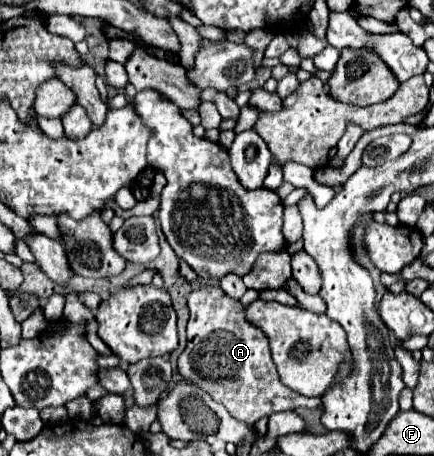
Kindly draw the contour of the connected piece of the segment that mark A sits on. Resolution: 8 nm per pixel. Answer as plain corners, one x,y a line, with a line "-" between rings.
200,285
188,295
188,345
178,355
178,373
184,381
204,389
214,401
222,403
228,413
254,425
258,419
278,411
298,407
318,407
318,397
304,397
284,387
274,371
270,349
262,331
246,323
244,307
228,297
218,285

